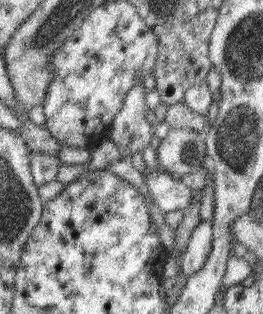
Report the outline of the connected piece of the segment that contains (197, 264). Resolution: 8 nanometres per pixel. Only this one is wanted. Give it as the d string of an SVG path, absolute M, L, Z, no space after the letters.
M201 221L194 228L190 242L186 246L186 252L184 251L183 254L181 268L187 277L202 268L211 251L212 244L213 224L210 221Z

